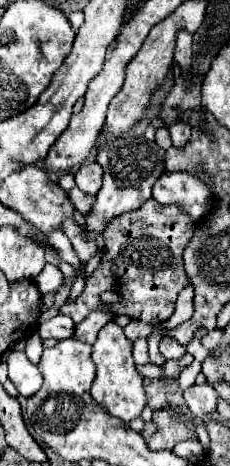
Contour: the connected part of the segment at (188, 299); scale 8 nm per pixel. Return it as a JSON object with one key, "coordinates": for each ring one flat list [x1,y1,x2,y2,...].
{"coordinates":[[187,284,183,288,183,292,179,294,179,298,177,298,177,308,175,308,173,316,167,322,163,322,163,328,175,328,181,322,185,322,185,320,191,318,191,314,193,314,193,296,195,296,193,286]]}

